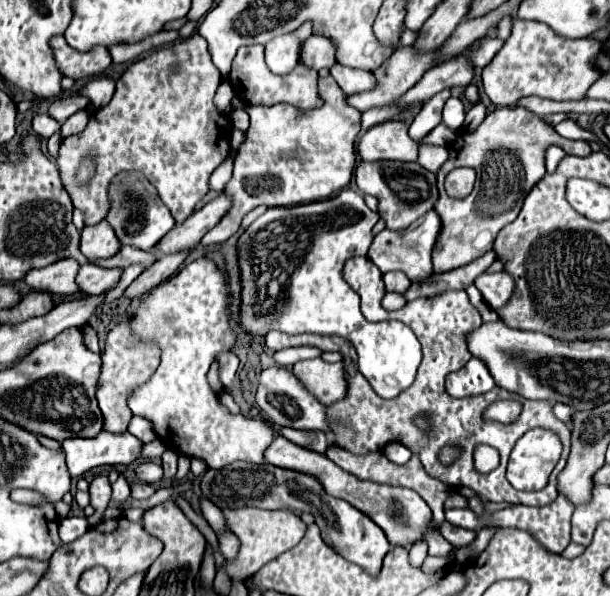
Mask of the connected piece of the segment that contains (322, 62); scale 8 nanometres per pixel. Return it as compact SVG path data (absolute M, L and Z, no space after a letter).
M311 35L301 49L301 63L309 69L329 69L335 65L335 49L325 37Z

